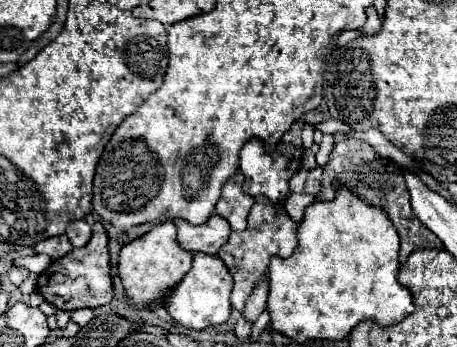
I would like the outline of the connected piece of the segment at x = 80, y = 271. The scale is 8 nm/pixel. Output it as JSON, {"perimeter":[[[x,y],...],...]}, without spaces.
{"perimeter":[[[102,223],[92,225],[90,241],[80,247],[72,249],[68,255],[52,261],[52,265],[38,277],[36,289],[48,303],[62,311],[76,311],[76,309],[96,309],[108,305],[112,301],[112,277],[110,277],[110,261],[108,261],[108,235]]]}

